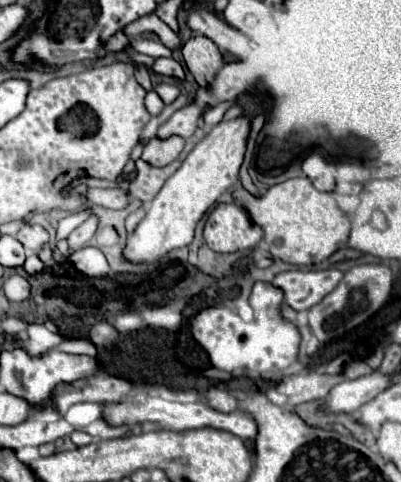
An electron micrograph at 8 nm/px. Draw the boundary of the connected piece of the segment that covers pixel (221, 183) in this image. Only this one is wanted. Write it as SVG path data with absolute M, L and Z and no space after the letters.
M238 117L232 121L220 121L208 135L192 149L182 161L182 167L164 183L160 193L150 203L146 217L138 227L128 233L126 247L122 251L128 263L154 263L168 255L172 249L188 247L194 237L194 229L202 215L218 201L218 197L238 183L238 169L244 161L246 139L250 133L250 119Z

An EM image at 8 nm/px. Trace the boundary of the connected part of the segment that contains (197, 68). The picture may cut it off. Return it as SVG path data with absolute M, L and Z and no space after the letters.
M204 35L190 37L182 45L182 57L200 87L206 87L206 83L210 83L210 79L214 79L216 71L222 67L222 55L218 47Z

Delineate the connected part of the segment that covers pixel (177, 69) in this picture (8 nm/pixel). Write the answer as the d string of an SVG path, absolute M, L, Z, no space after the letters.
M156 59L154 65L152 65L152 71L158 73L158 75L168 75L168 77L176 77L176 79L184 79L184 69L178 61L174 59Z

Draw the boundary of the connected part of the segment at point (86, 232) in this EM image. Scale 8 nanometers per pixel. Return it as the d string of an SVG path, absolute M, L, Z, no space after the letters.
M90 217L90 219L86 219L78 229L74 229L74 231L68 235L70 253L78 251L80 247L84 247L84 245L92 239L92 235L94 235L94 231L96 231L96 225L98 225L98 219L96 219L96 217Z

